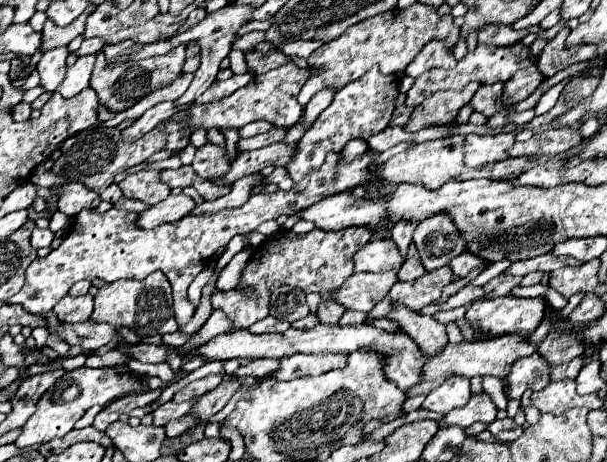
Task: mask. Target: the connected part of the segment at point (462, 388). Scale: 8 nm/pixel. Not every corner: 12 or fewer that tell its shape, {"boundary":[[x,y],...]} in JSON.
{"boundary":[[449,374],[423,408],[447,414],[471,398],[469,378]]}

